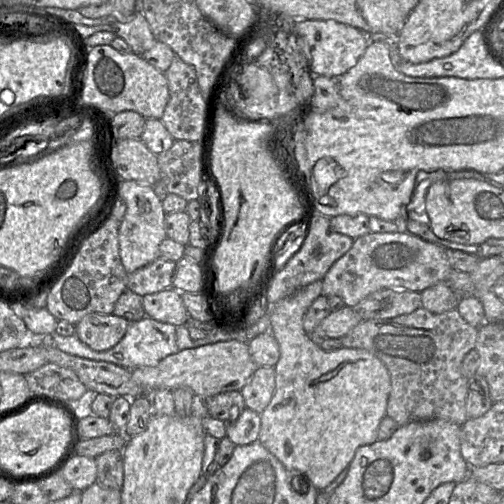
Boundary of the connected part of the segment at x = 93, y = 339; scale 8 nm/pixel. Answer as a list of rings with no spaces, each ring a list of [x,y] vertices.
[[[93,312],[75,325],[75,335],[92,350],[107,351],[122,340],[129,323],[114,314]]]

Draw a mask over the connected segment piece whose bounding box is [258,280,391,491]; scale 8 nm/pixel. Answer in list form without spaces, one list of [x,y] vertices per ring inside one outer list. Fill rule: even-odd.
[[[317,280],[293,293],[292,295],[278,301],[270,306],[270,332],[275,337],[280,348],[280,359],[275,365],[276,388],[273,397],[261,414],[261,427],[258,441],[273,454],[291,473],[306,475],[313,485],[319,490],[324,490],[335,478],[346,468],[354,458],[358,447],[373,444],[378,440],[378,428],[381,420],[386,416],[388,398],[391,391],[391,378],[388,369],[383,362],[372,353],[358,348],[341,347],[332,352],[325,352],[304,330],[303,318],[308,308],[316,298],[322,295],[322,280]]]

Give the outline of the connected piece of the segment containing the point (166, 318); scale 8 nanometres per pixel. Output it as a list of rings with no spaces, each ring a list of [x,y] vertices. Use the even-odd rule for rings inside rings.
[[[174,288],[143,296],[143,307],[147,317],[176,327],[189,319],[181,293]]]

